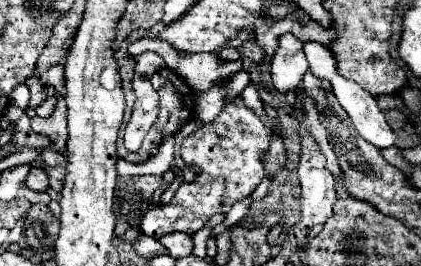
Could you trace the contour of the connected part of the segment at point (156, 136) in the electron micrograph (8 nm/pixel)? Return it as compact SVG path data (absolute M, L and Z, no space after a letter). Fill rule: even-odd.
M162 68L162 70L158 70L158 72L152 76L152 84L154 84L154 90L160 94L160 114L158 114L154 126L150 128L150 132L146 134L142 148L140 148L138 152L130 152L130 150L126 150L124 146L118 146L118 158L126 160L126 162L132 162L132 164L142 164L142 162L146 162L146 160L150 158L150 150L154 150L154 148L158 148L162 142L170 140L170 138L194 116L194 98L196 98L196 96L194 96L194 92L192 92L190 88L180 88L180 86L186 86L186 84L182 84L182 78L180 78L178 74L174 74L174 72L168 70L168 68Z

